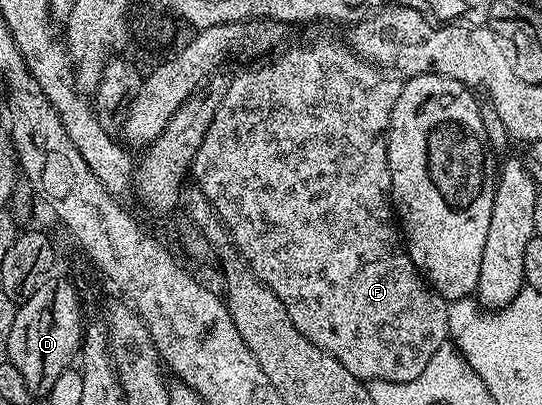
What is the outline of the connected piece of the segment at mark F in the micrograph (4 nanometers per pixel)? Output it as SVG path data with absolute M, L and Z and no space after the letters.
M318 37L311 45L294 45L275 61L270 61L259 69L250 69L247 73L240 74L230 86L225 86L223 101L204 135L203 143L196 151L192 168L192 177L198 180L195 181L197 188L202 190L218 212L219 219L226 224L234 248L241 253L251 271L278 296L280 303L284 303L286 313L295 327L312 343L316 343L316 347L340 359L340 363L344 363L344 367L348 367L352 375L367 383L408 383L408 379L416 379L416 375L420 375L420 371L428 367L428 359L436 355L440 346L447 344L450 332L449 304L439 293L427 286L422 274L412 263L396 224L396 210L392 204L386 132L392 119L392 107L396 107L396 99L402 86L403 82L397 76L363 61L345 40L333 41L330 37Z

